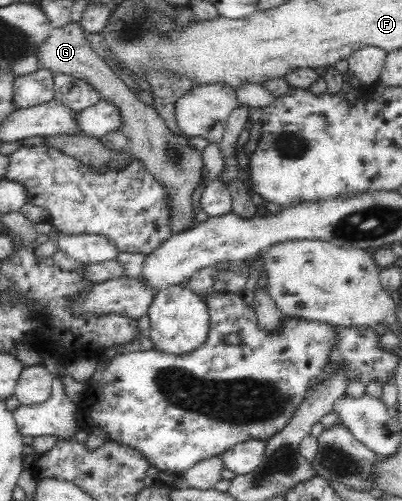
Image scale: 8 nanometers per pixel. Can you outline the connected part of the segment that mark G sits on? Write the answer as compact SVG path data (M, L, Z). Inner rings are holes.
M71 21L65 26L53 28L50 37L42 43L37 51L37 56L38 59L40 59L42 67L49 69L54 74L66 74L89 83L90 86L99 93L101 100L115 105L120 113L121 125L118 131L122 133L131 144L133 157L142 162L142 164L146 166L146 170L154 176L154 179L157 179L167 189L169 208L171 209L172 232L178 234L193 228L192 193L194 192L196 183L198 183L200 177L202 177L201 172L203 171L204 163L201 152L195 151L190 147L188 144L189 138L186 135L175 135L175 133L171 133L162 120L162 117L158 116L157 111L154 110L153 107L148 107L148 105L138 99L136 92L130 90L122 79L108 66L107 62L92 48L90 40L86 38L88 34L90 33L86 33L78 21Z

